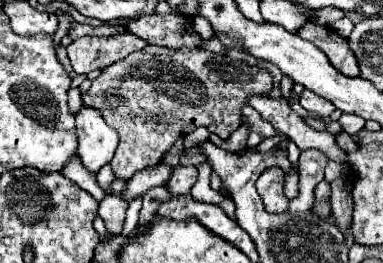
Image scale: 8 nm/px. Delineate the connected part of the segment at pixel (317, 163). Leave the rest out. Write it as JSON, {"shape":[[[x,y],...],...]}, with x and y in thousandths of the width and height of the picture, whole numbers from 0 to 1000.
{"shape":[[[822,563],[791,570],[781,593],[781,738],[755,768],[755,806],[802,806],[822,776],[822,707],[843,684],[854,593]]]}

